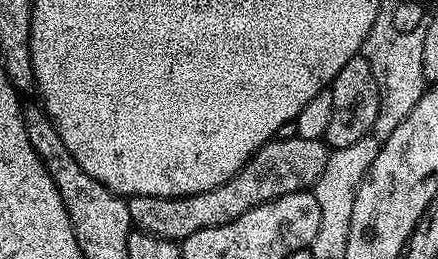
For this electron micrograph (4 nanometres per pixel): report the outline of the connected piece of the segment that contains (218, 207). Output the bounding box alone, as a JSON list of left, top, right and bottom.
[126,135,329,241]

